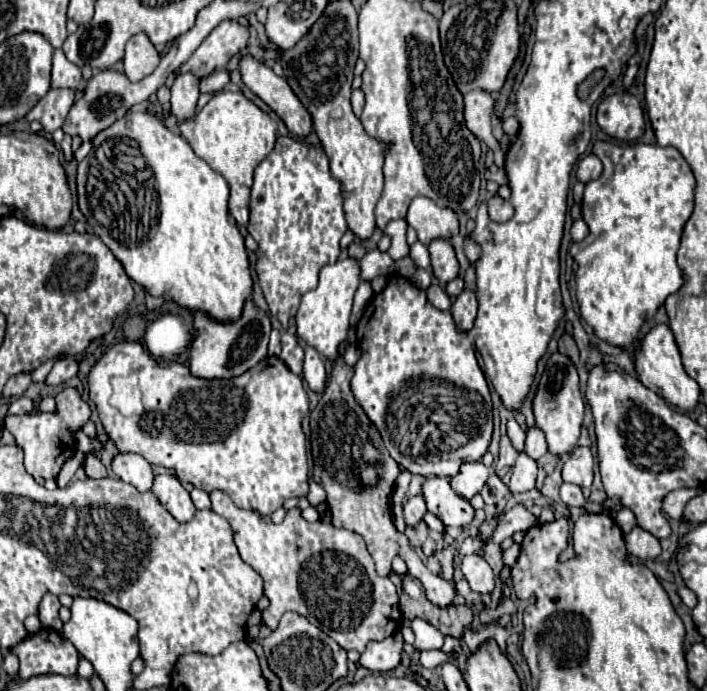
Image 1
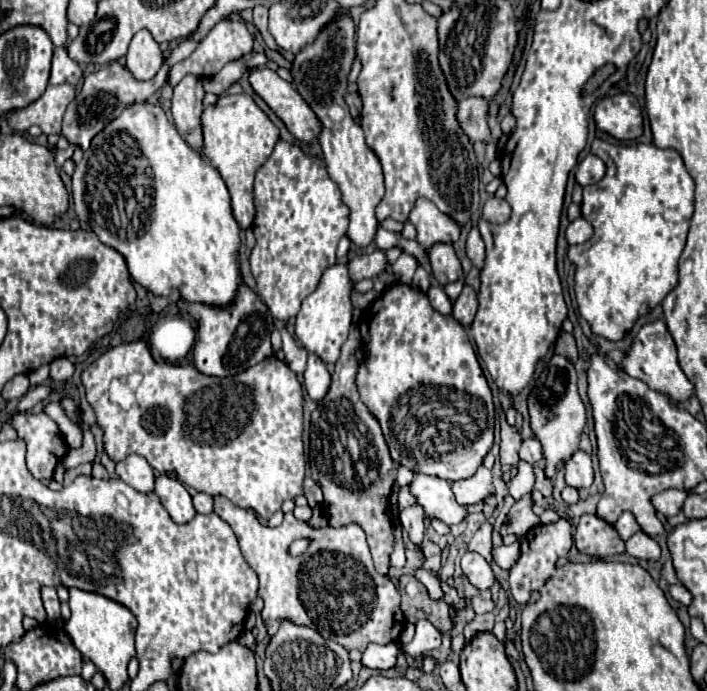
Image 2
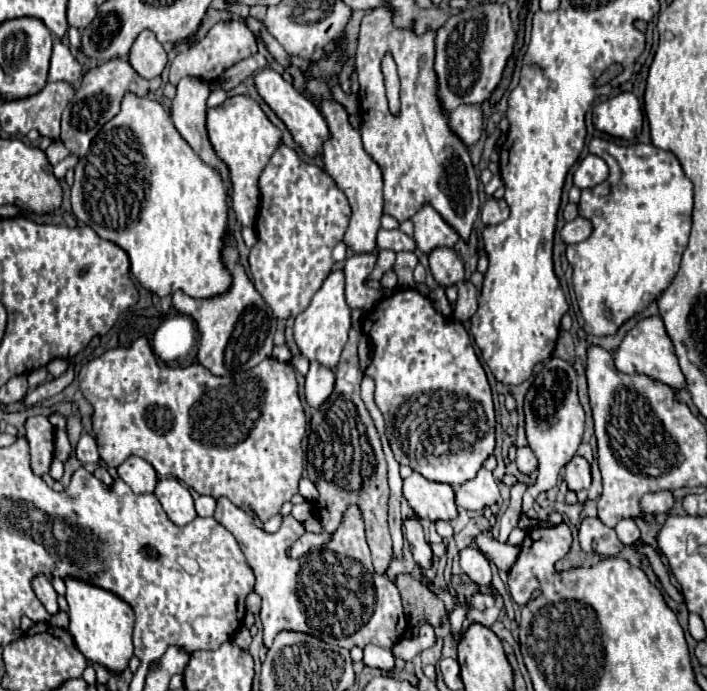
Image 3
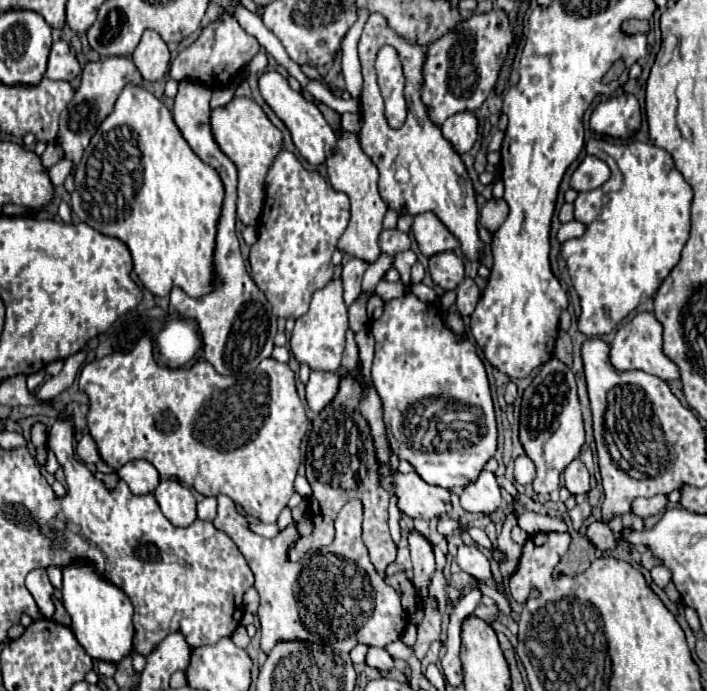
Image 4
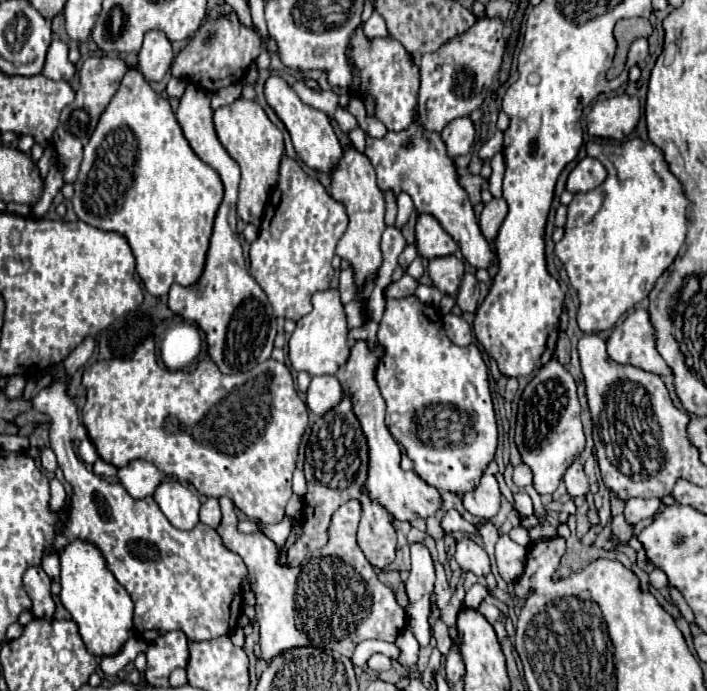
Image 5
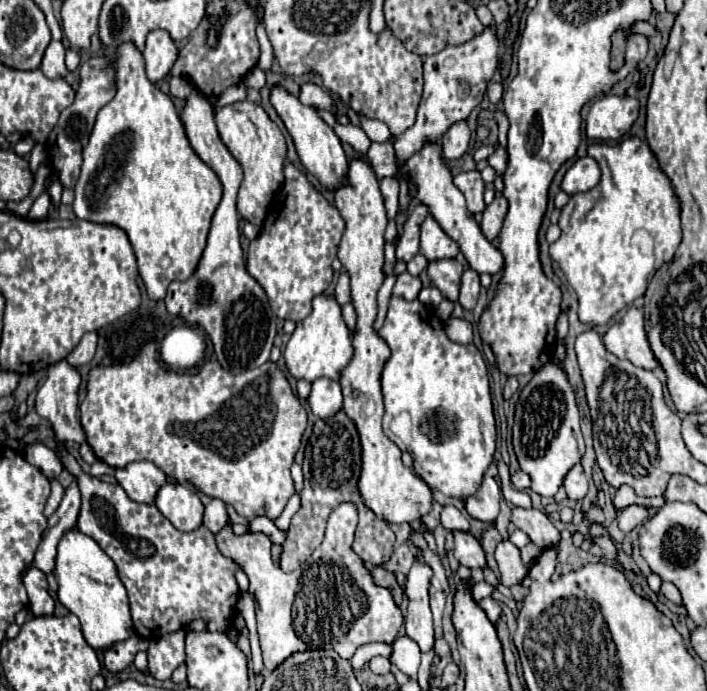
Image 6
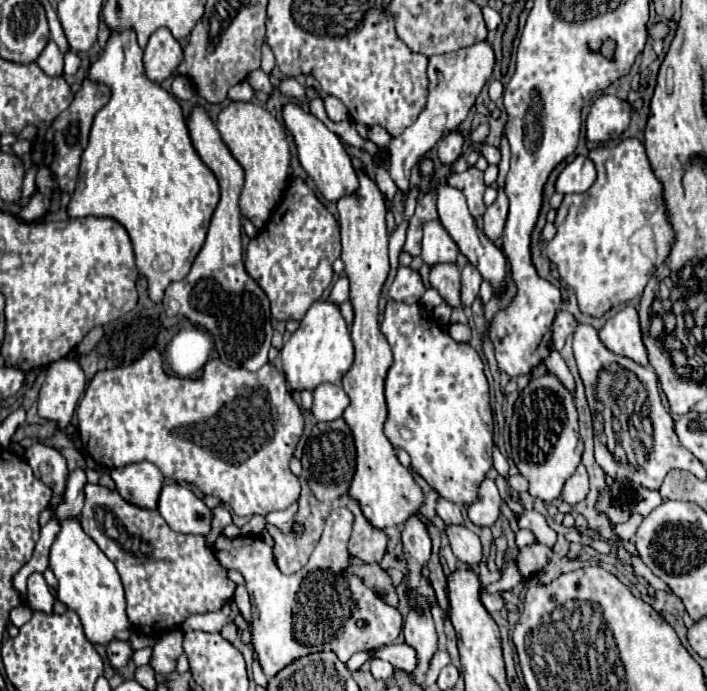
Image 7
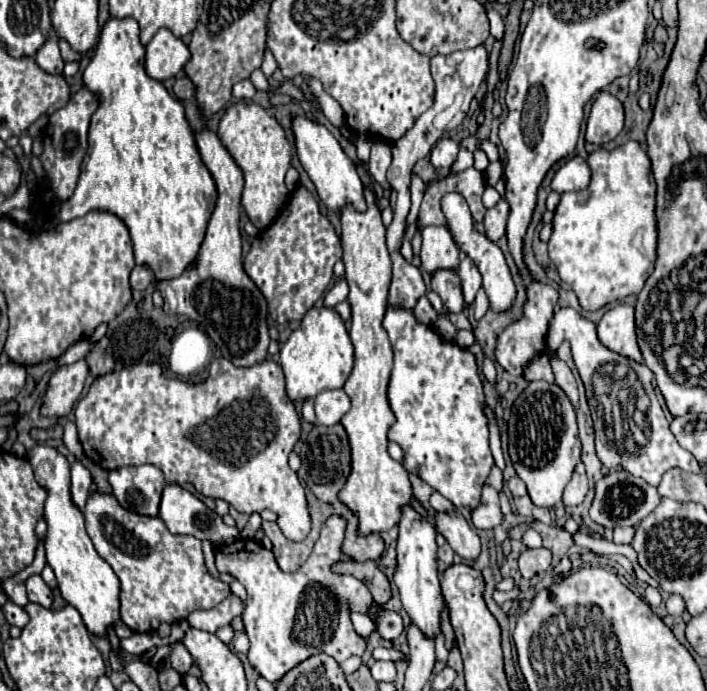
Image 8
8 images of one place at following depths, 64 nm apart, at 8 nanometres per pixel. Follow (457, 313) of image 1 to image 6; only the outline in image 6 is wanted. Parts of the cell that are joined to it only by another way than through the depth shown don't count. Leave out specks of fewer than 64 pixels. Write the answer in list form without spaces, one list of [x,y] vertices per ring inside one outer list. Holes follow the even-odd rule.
[[[468,268],[462,274],[462,288],[460,288],[460,300],[458,302],[462,304],[462,308],[472,310],[476,306],[478,294],[480,294],[480,274],[476,270]]]

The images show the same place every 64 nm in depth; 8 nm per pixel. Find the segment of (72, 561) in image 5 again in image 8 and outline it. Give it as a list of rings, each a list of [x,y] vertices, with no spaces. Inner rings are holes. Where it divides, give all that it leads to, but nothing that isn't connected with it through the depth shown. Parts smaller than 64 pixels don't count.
[[[34,446],[28,452],[28,460],[34,468],[36,482],[48,492],[44,502],[44,520],[48,526],[44,548],[46,548],[46,560],[56,574],[62,598],[80,612],[88,632],[104,636],[106,630],[114,626],[118,638],[130,638],[134,632],[118,618],[118,594],[120,594],[118,578],[114,570],[110,570],[110,566],[106,566],[106,562],[98,558],[98,552],[94,550],[84,530],[84,516],[72,502],[70,462],[66,460],[64,454],[60,454],[52,446]]]

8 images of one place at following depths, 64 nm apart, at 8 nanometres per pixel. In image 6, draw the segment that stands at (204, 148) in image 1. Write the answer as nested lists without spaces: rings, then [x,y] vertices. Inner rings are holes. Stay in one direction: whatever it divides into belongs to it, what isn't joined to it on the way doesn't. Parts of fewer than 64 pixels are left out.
[[[242,100],[220,108],[216,112],[216,126],[222,142],[244,170],[244,180],[238,192],[238,212],[244,220],[262,226],[266,210],[284,182],[284,160],[286,160],[284,134],[268,118],[264,108],[250,100]]]

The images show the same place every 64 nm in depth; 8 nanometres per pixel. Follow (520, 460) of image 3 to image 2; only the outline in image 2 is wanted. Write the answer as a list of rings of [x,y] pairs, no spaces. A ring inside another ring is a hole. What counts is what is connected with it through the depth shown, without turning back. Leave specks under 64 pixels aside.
[[[532,436],[522,442],[522,448],[518,454],[520,454],[520,460],[528,464],[536,464],[542,458],[542,446],[538,446],[538,442],[534,442],[534,436]]]

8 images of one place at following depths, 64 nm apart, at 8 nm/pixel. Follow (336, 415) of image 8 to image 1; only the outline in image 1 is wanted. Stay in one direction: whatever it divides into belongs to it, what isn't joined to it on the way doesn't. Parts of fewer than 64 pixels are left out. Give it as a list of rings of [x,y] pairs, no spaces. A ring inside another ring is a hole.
[[[306,346],[304,350],[306,350],[306,358],[304,358],[304,374],[302,374],[302,378],[306,380],[306,384],[308,384],[308,388],[312,392],[322,394],[324,386],[326,386],[326,370],[324,370],[322,356],[310,346]]]

